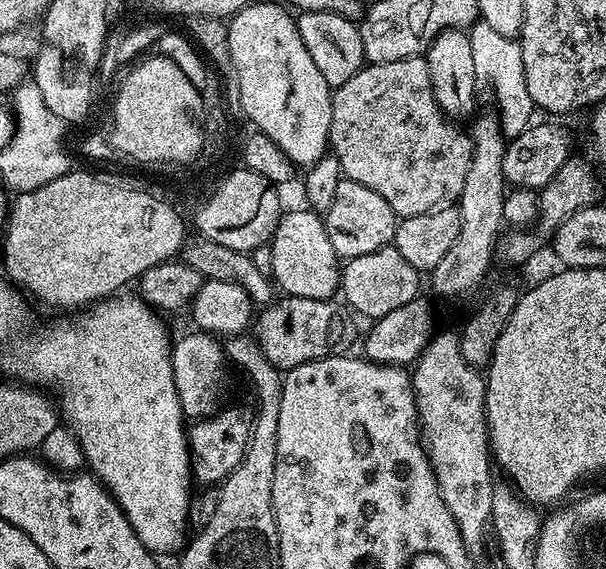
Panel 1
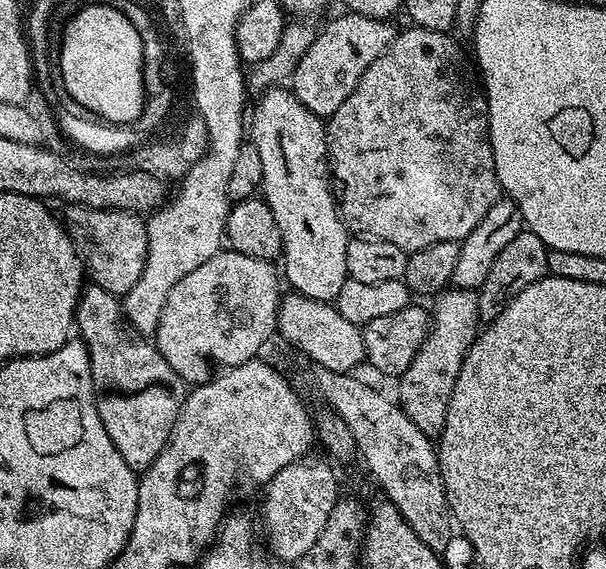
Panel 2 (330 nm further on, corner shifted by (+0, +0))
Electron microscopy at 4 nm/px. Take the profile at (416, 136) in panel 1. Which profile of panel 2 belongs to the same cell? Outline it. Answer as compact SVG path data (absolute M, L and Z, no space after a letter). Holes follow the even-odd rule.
M408 26L405 32L404 29L397 31L382 55L374 58L374 62L364 71L358 86L354 86L346 102L342 102L342 106L338 106L338 110L327 117L328 158L331 175L338 185L340 219L344 221L344 227L349 233L357 237L394 242L394 246L407 253L434 246L434 242L459 242L468 237L470 230L474 230L474 226L478 226L478 222L482 222L490 208L501 199L502 189L494 170L494 154L488 137L488 99L484 97L482 81L469 53L467 56L450 37L448 32L435 32L415 26Z

